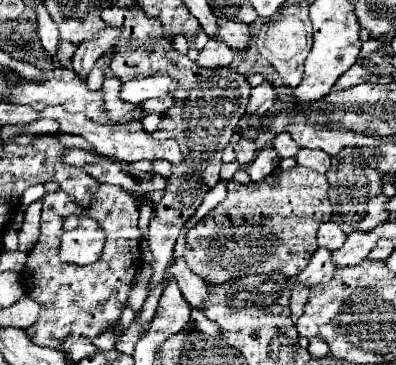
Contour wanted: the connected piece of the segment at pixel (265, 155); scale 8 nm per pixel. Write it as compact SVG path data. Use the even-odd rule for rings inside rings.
M270 145L270 147L264 147L258 153L258 157L252 161L252 165L246 165L244 169L252 177L252 181L258 183L258 181L262 181L264 177L268 177L274 171L274 159L276 159L276 153L274 153L274 149Z

